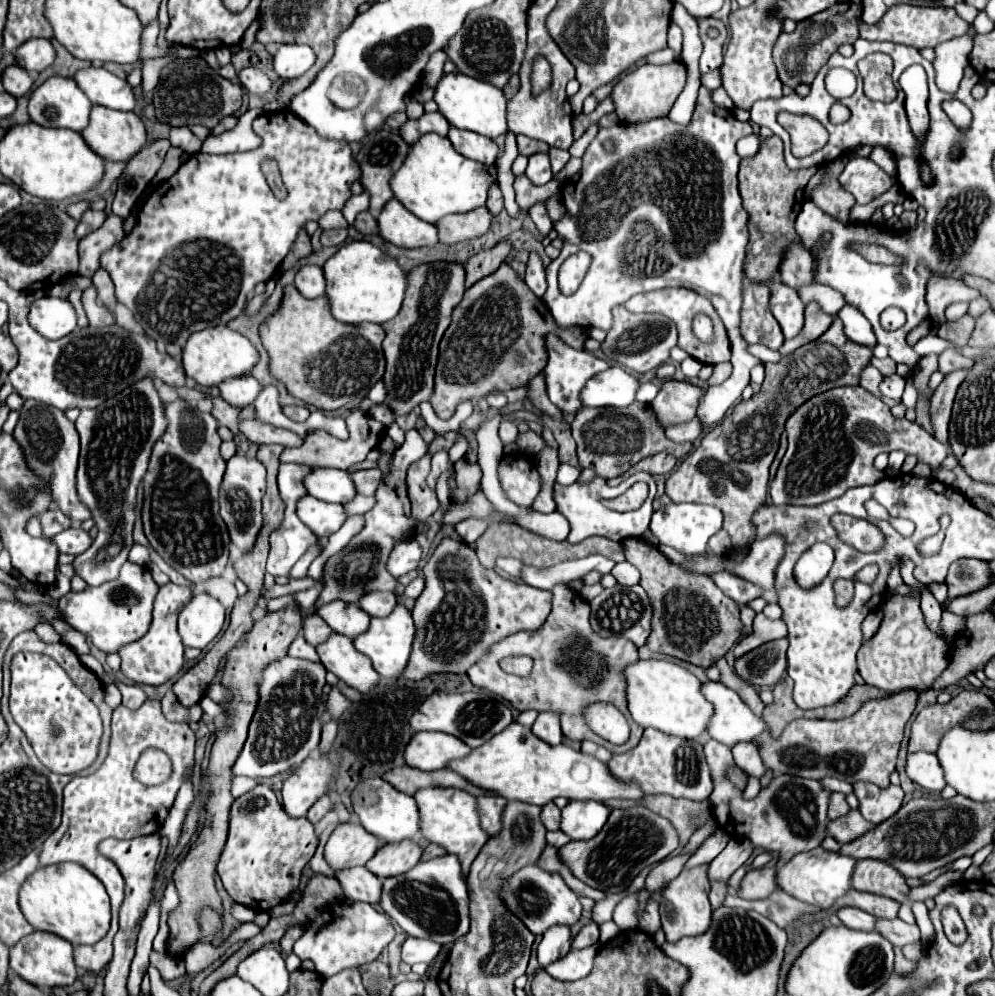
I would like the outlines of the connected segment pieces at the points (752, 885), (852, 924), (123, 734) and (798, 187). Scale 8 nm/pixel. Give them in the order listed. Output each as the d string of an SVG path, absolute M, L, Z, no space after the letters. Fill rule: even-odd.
M764 866L760 870L750 870L740 882L738 896L746 900L760 900L768 898L776 890L776 874L772 866Z
M844 906L836 914L842 920L842 924L848 926L848 928L854 928L854 930L874 930L876 918L872 914L868 914L868 912L864 912L864 910L858 910L858 908L852 908L852 906Z
M146 700L136 711L120 704L112 714L112 740L110 752L104 764L90 776L74 778L64 788L64 814L62 824L54 830L48 840L40 848L40 866L60 864L60 862L78 862L88 868L100 882L106 886L106 892L112 902L112 926L110 932L96 942L94 946L78 946L74 950L76 966L84 970L100 972L112 960L112 938L118 932L118 908L124 900L124 878L116 864L98 852L98 844L104 838L138 838L148 836L160 830L162 822L166 820L174 798L186 780L188 774L194 770L194 732L188 724L174 724L162 713L160 701ZM156 746L164 750L174 764L172 778L160 786L144 786L134 780L132 772L144 748Z
M770 136L760 142L754 156L742 158L740 162L740 196L744 200L744 210L748 212L748 252L744 274L752 282L768 282L770 276L778 272L782 260L782 248L792 240L800 240L794 230L794 220L804 202L804 190L808 180L816 174L816 168L790 170L782 156L782 140Z

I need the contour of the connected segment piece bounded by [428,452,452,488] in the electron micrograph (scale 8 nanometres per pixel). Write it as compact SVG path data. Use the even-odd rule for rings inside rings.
M438 452L438 454L434 454L434 458L432 458L432 472L430 472L430 476L428 476L428 484L434 488L436 486L436 478L446 470L446 468L450 468L452 464L450 464L450 460L448 460L448 452Z

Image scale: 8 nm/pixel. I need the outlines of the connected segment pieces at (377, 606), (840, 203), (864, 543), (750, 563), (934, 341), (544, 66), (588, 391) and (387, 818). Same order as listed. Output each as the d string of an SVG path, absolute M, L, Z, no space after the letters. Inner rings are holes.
M376 590L376 592L366 594L366 598L362 598L362 602L358 602L358 604L370 616L386 616L398 604L398 600L396 600L394 592L378 592Z
M840 156L834 162L826 164L824 180L812 190L812 202L818 208L822 208L826 214L842 222L848 222L848 212L856 204L854 196L846 192L838 182L838 174L844 170L846 162L848 162L848 156Z
M836 514L831 518L842 542L858 548L860 552L876 552L884 544L882 532L864 519L857 519L844 514Z
M770 536L766 540L754 542L750 546L748 556L734 564L730 568L732 574L738 574L740 578L746 578L748 582L754 582L756 586L762 586L762 590L774 588L774 570L784 554L784 540L778 536Z
M928 334L920 339L913 347L914 351L921 357L930 353L940 355L949 348L957 350L957 347L953 343L949 343L949 341L940 338L936 334Z
M540 56L540 58L536 58L534 72L532 72L532 88L534 88L534 94L540 94L542 90L546 90L546 86L550 86L550 66Z
M612 366L602 374L596 374L582 388L582 406L598 408L598 406L614 406L626 408L634 402L638 390L638 380L630 372L620 366Z
M366 778L358 782L358 786L352 790L352 808L360 818L360 824L366 832L374 834L382 842L400 842L404 838L418 838L420 836L420 816L418 806L412 796L406 796L394 786L386 784L382 778Z

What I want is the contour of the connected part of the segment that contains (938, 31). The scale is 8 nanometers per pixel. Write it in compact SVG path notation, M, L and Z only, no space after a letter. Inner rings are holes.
M898 4L890 8L882 16L882 20L874 26L866 26L864 22L860 22L860 36L864 40L888 40L906 46L936 46L940 42L962 36L966 32L968 32L968 24L956 14L954 8L918 8L918 6Z

